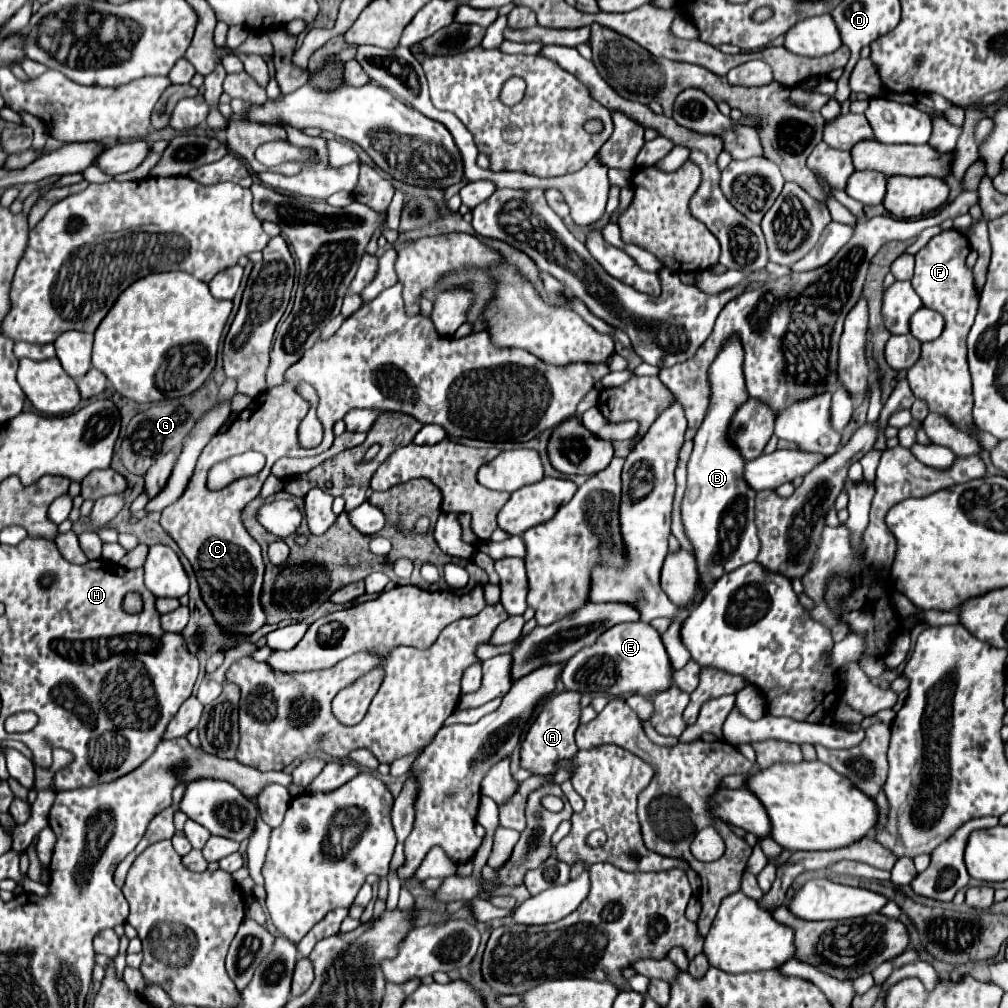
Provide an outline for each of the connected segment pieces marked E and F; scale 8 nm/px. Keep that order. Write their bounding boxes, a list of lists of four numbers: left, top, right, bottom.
[[560,621,672,697],[908,229,978,433]]

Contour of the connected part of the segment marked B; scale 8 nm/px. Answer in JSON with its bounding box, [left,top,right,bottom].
[682,337,760,589]

